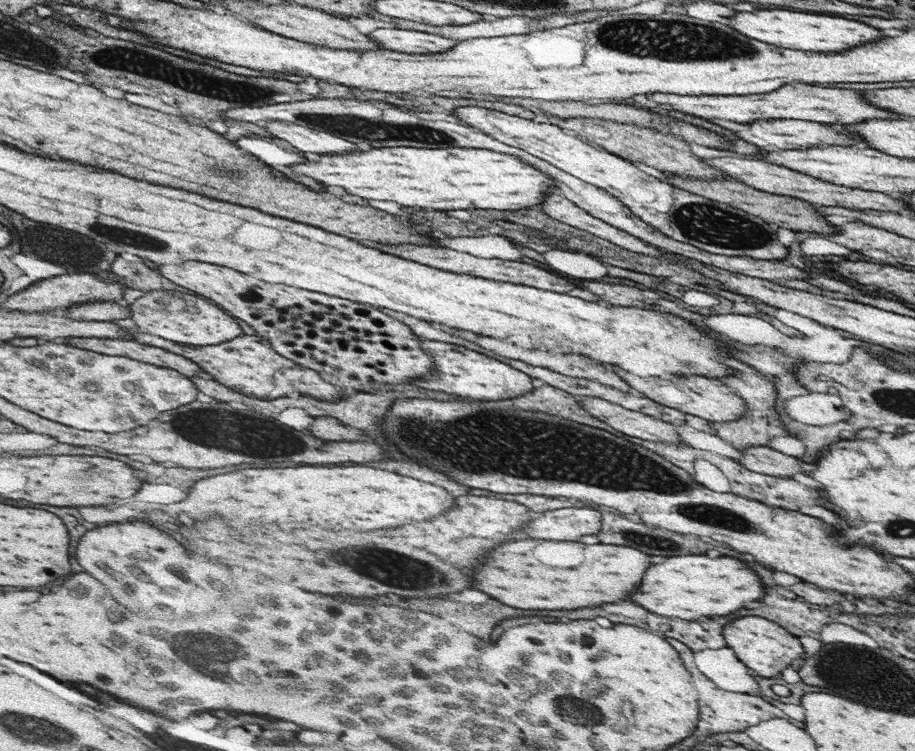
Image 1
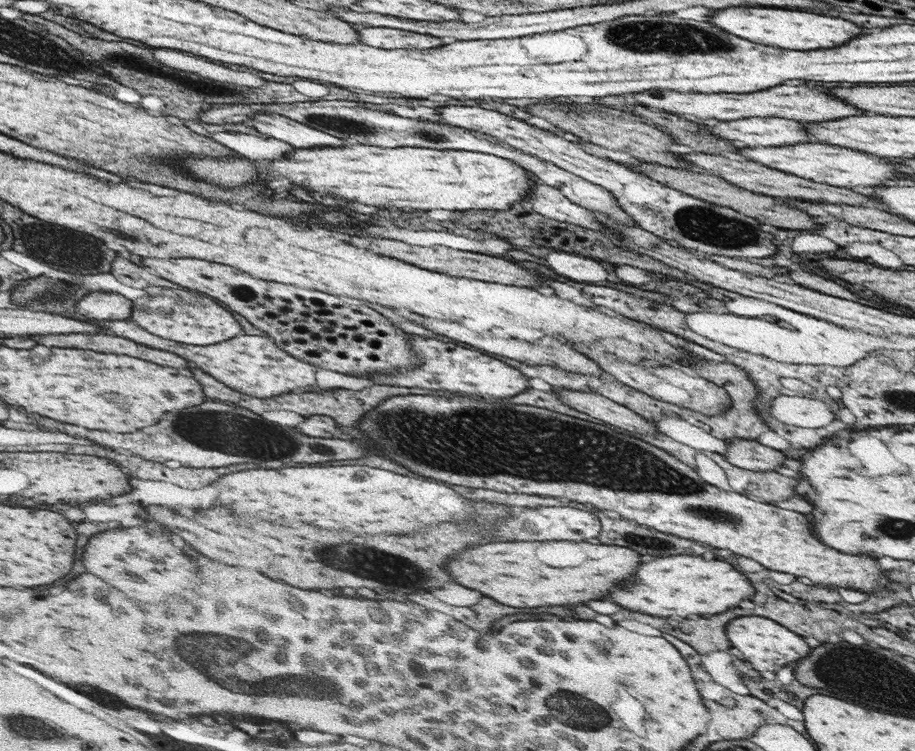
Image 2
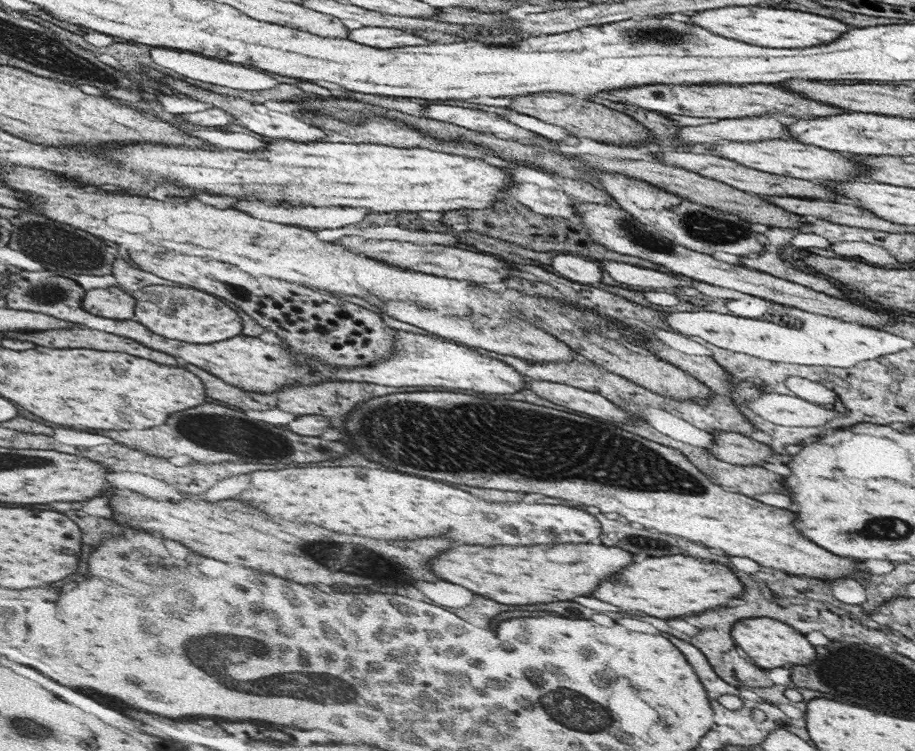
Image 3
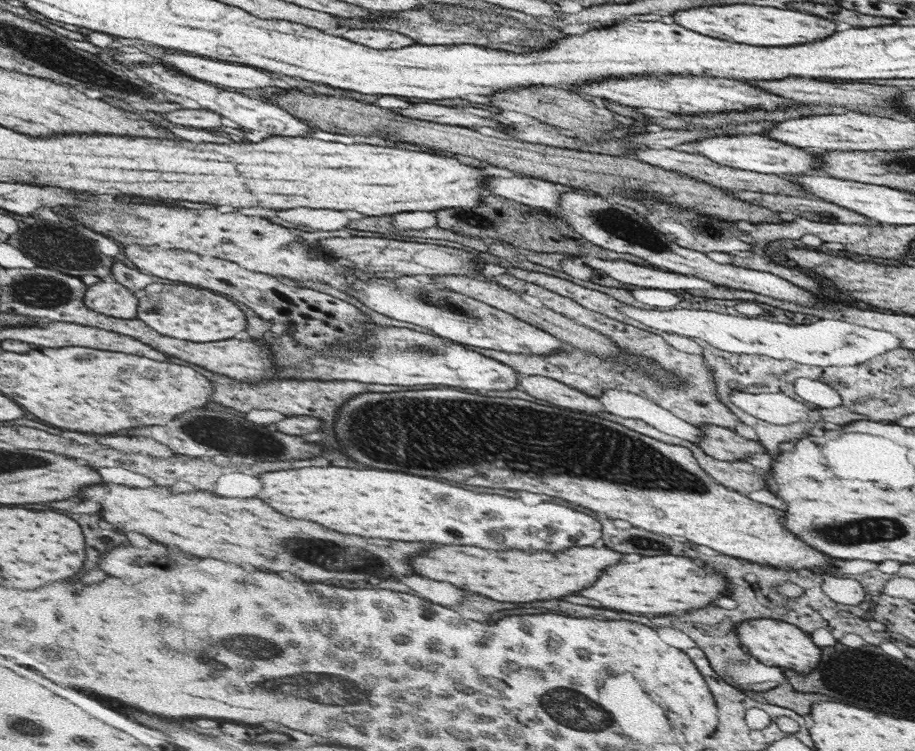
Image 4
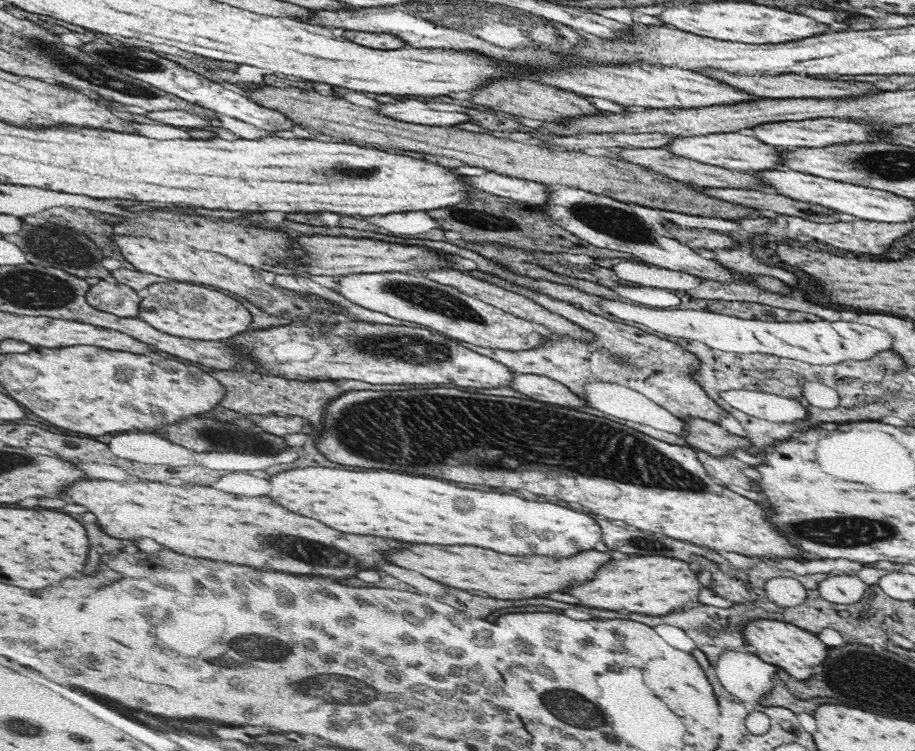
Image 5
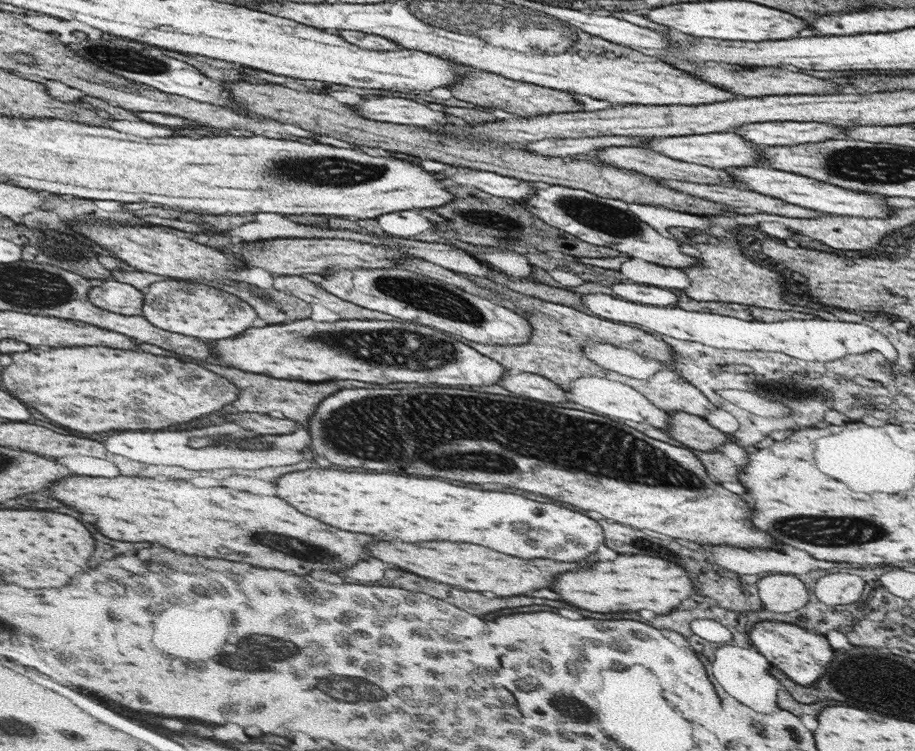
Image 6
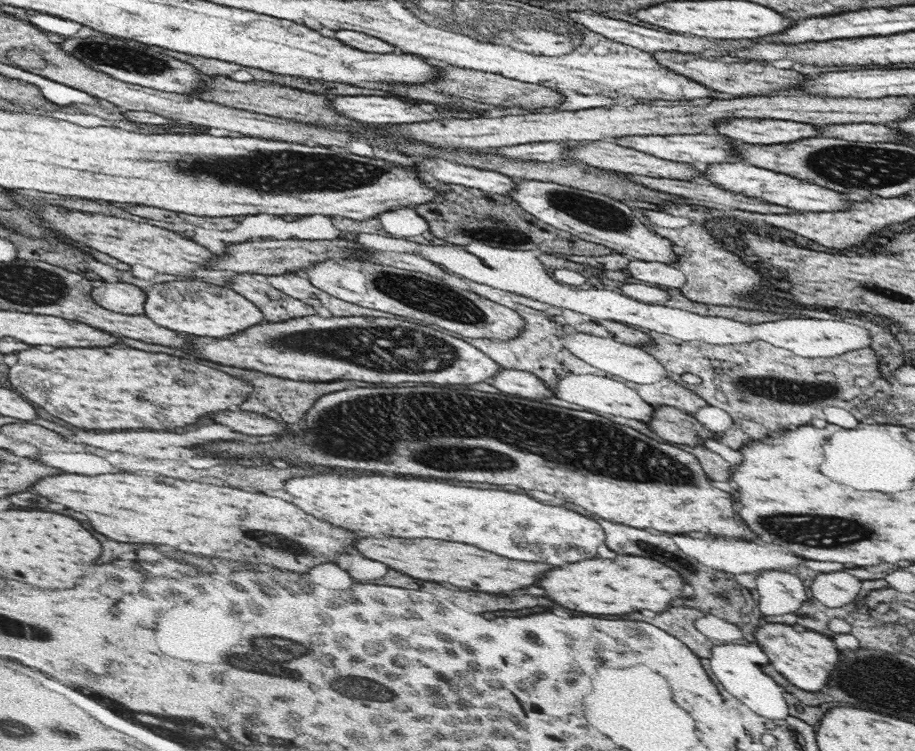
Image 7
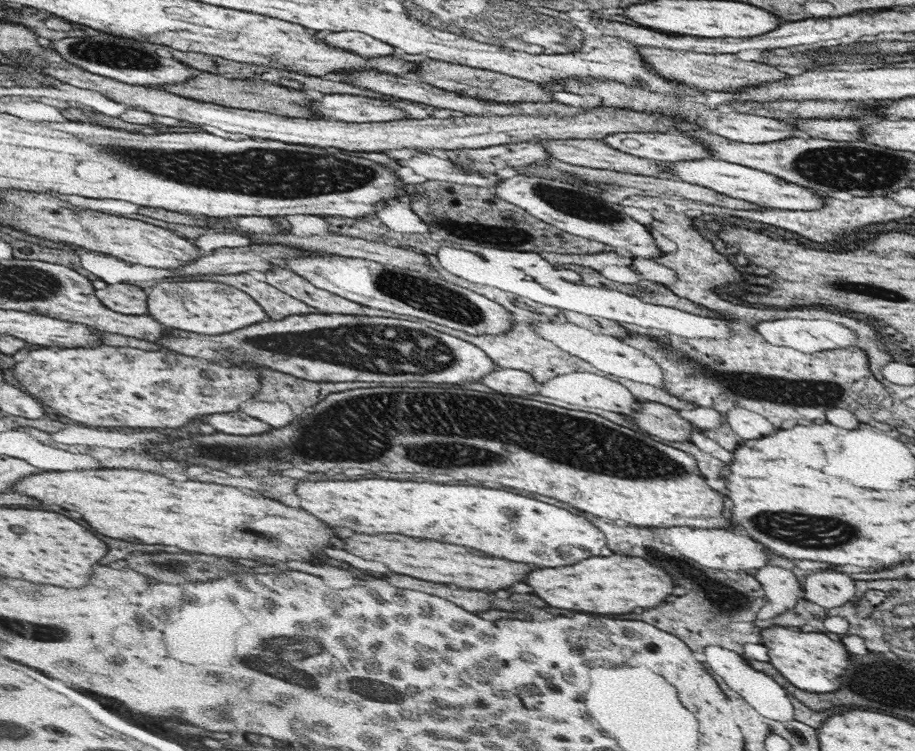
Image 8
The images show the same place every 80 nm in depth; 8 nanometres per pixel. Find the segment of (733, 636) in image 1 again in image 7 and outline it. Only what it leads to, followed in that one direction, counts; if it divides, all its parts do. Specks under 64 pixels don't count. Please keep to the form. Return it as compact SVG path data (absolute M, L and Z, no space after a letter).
M766 624L756 626L751 633L754 642L762 648L769 658L769 664L780 672L794 686L818 692L826 686L830 672L838 665L838 648L828 636L798 626L786 624Z

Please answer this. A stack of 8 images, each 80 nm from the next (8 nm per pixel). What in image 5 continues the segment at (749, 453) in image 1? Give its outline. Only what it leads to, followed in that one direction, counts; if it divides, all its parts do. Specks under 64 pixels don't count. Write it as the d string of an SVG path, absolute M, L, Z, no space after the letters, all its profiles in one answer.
M685 418L685 434L681 434L683 444L692 449L707 452L712 456L728 456L736 449L748 449L750 440L746 437L736 436L713 423L700 418Z

